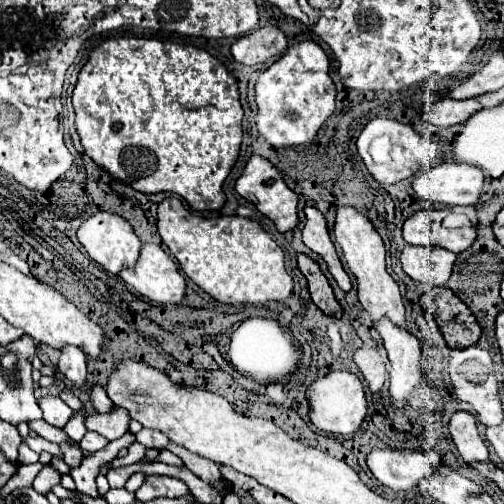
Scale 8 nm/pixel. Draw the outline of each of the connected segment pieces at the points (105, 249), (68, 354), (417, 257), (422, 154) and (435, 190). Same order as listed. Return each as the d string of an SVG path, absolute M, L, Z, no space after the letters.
M97 212L93 216L89 216L77 230L77 240L81 242L81 246L85 248L85 252L97 262L101 264L107 272L111 274L119 274L123 268L133 266L139 258L139 248L141 248L141 240L135 236L131 224L127 220L123 220L119 214L111 214L111 212Z
M63 346L59 356L59 370L77 386L87 384L87 366L85 366L85 354L83 350L75 346Z
M405 246L401 252L401 264L409 278L431 286L443 286L455 262L455 254L435 246Z
M373 118L357 138L357 148L359 156L363 158L369 174L379 182L379 184L397 184L415 172L427 168L431 160L435 158L437 144L431 142L429 138L423 138L417 134L411 126L405 126L397 120L389 118Z
M439 164L415 178L413 190L419 198L449 206L469 206L479 200L483 188L483 172L471 164Z

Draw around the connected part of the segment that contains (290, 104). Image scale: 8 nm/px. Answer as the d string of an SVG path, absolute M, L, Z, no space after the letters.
M313 40L297 42L257 78L257 130L271 146L277 148L307 144L323 126L323 122L333 114L335 96L337 90L329 76L329 56L325 50Z

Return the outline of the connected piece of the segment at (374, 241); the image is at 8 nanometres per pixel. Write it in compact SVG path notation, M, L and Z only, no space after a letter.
M339 206L335 212L333 232L335 232L335 242L341 246L343 258L349 266L349 272L357 280L359 302L369 312L373 322L387 316L397 326L405 326L405 306L401 300L401 292L397 282L391 278L391 274L385 268L385 246L381 236L373 228L371 220L353 206Z

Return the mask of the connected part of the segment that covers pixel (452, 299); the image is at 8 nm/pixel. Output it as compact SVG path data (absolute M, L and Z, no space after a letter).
M431 288L421 296L423 314L433 320L449 348L465 348L477 344L481 328L471 314L471 310L449 290L449 288Z

